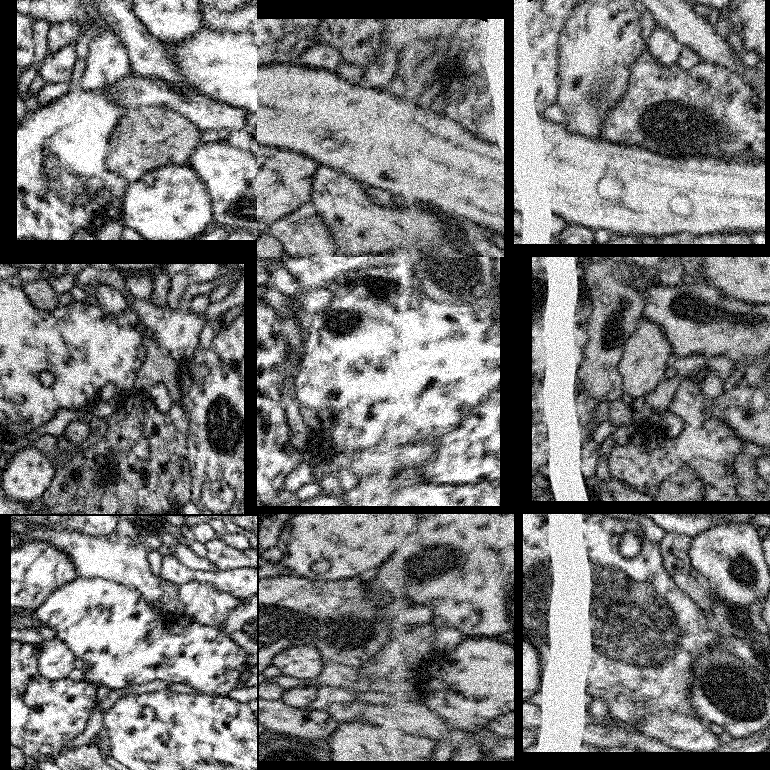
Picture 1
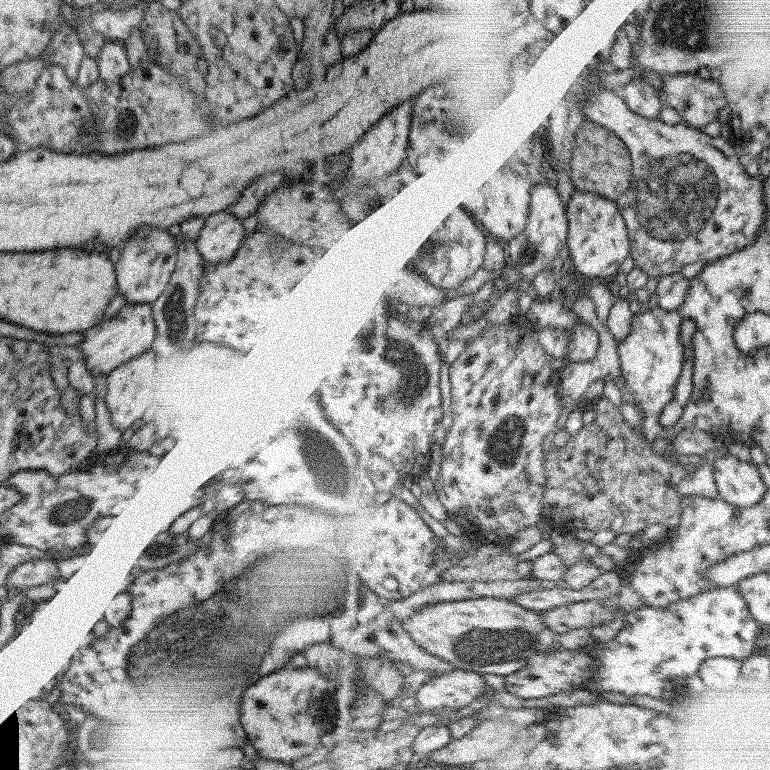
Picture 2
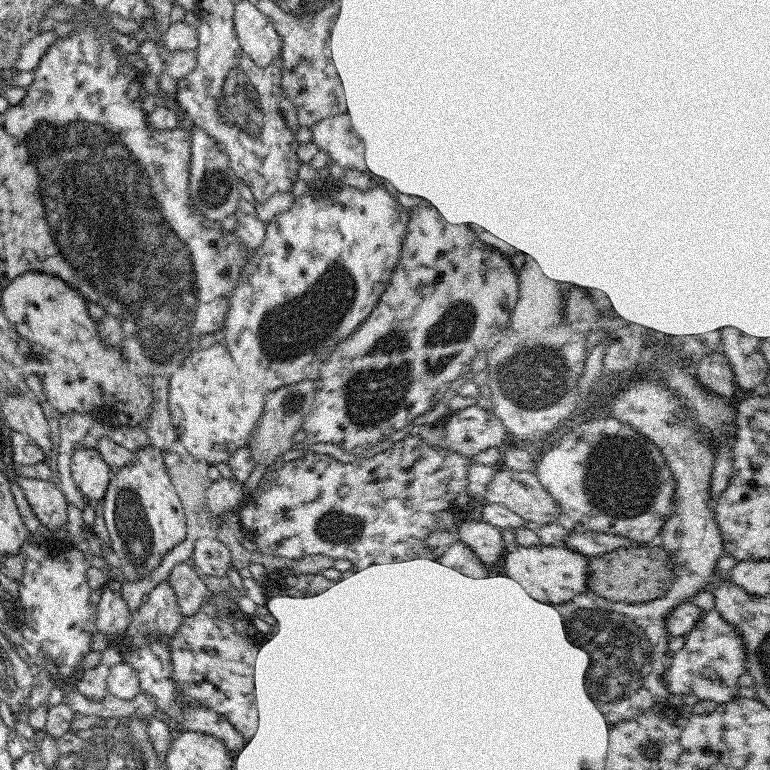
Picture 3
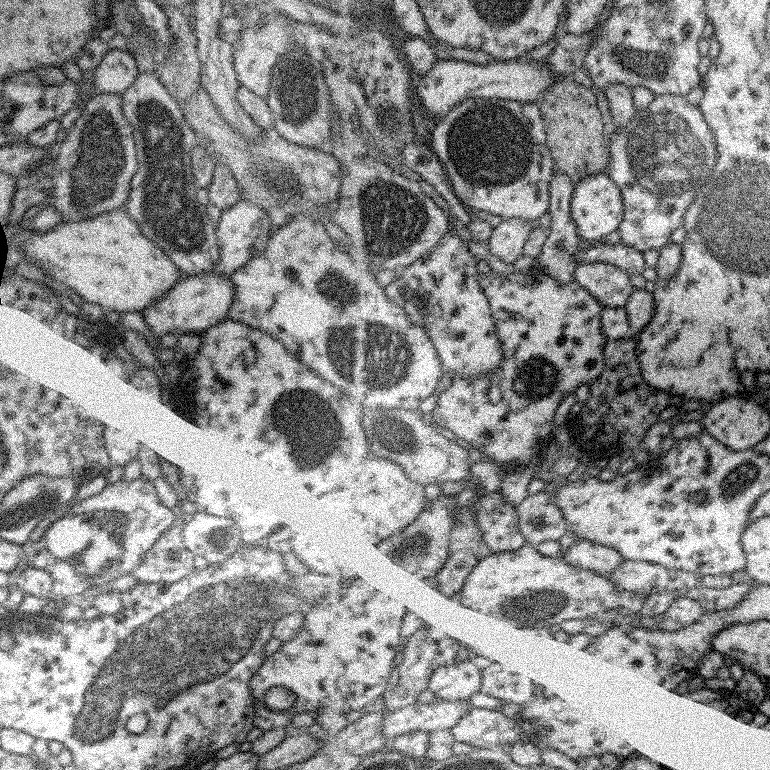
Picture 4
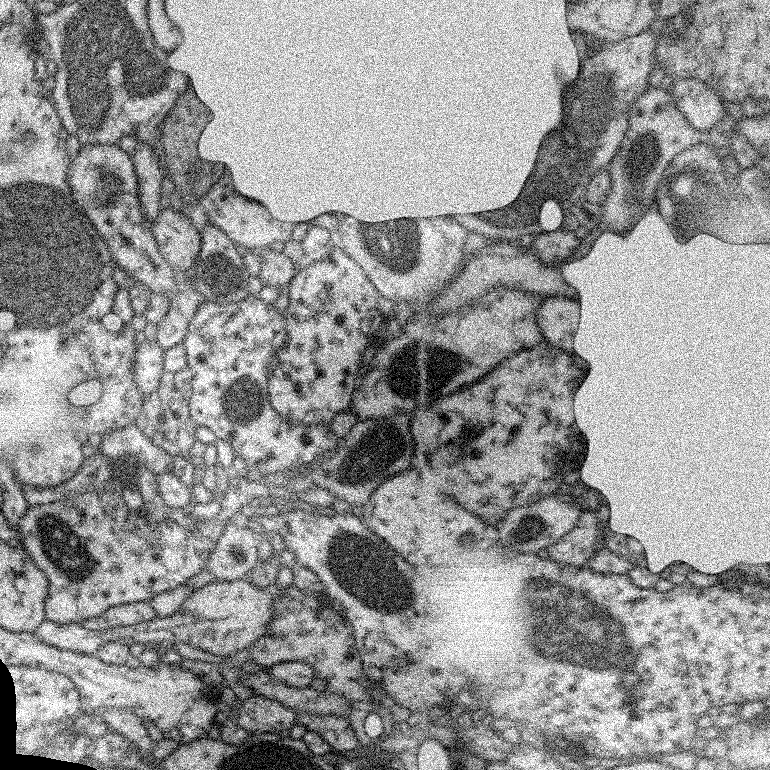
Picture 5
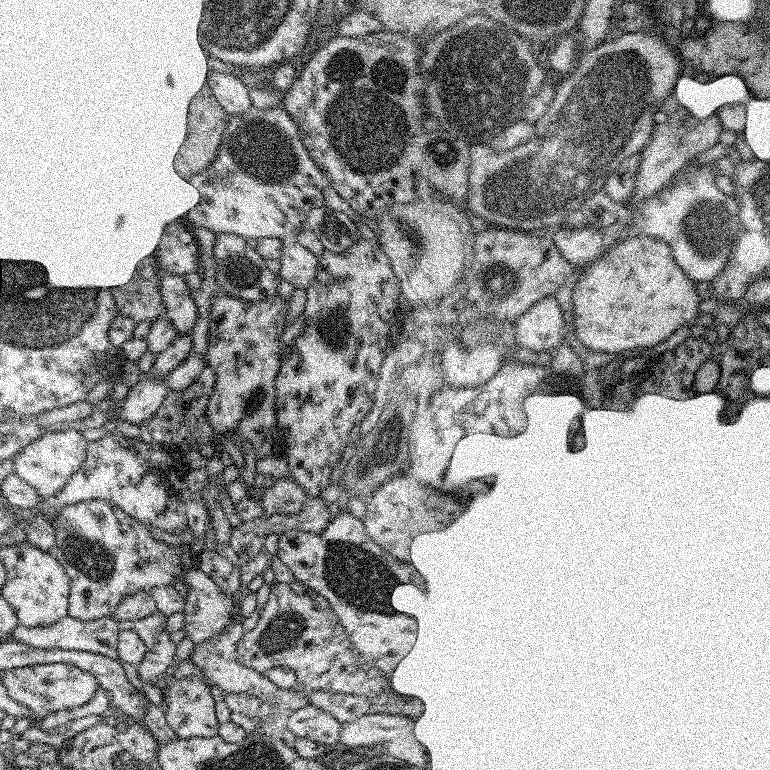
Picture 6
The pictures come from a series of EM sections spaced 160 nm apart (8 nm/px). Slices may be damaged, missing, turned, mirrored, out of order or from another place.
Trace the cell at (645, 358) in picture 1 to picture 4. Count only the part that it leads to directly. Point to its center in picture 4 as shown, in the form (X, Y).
(119, 437)

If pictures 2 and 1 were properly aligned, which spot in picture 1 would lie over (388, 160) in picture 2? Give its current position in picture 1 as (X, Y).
(333, 199)

